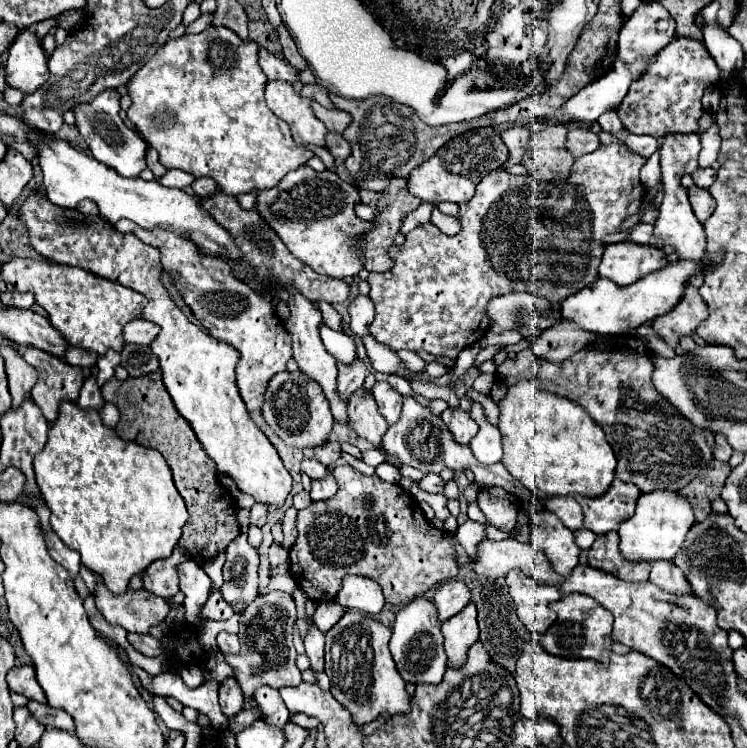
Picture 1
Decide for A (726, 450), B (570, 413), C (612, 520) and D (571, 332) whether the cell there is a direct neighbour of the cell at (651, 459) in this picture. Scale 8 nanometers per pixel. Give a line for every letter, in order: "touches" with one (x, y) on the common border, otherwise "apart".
A: touches (714, 446)
B: touches (575, 402)
C: touches (630, 482)
D: touches (553, 361)

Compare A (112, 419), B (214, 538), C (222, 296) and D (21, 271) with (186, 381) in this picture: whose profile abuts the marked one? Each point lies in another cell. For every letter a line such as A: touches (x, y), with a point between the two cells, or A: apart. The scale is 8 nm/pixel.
A: apart
B: touches (187, 422)
C: touches (234, 368)
D: touches (104, 278)

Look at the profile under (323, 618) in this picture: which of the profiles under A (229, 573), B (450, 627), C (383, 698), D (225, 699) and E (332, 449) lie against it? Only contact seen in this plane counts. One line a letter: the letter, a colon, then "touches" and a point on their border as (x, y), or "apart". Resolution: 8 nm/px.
A: apart
B: apart
C: touches (336, 622)
D: apart
E: apart

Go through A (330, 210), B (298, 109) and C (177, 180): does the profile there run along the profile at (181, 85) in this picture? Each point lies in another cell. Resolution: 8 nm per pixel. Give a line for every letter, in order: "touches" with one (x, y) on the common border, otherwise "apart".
A: touches (281, 179)
B: touches (281, 119)
C: touches (183, 171)

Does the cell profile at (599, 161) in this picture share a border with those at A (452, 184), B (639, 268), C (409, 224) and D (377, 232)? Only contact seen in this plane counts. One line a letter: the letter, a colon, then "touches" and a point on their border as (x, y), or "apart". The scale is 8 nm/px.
A: touches (478, 182)
B: touches (600, 262)
C: touches (417, 227)
D: touches (390, 259)

